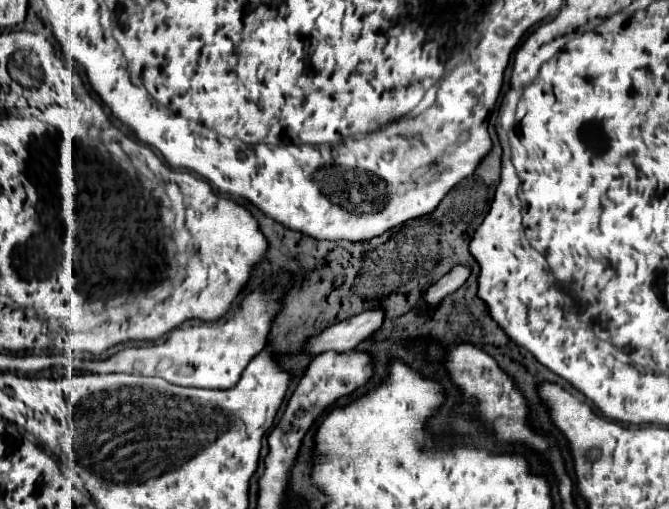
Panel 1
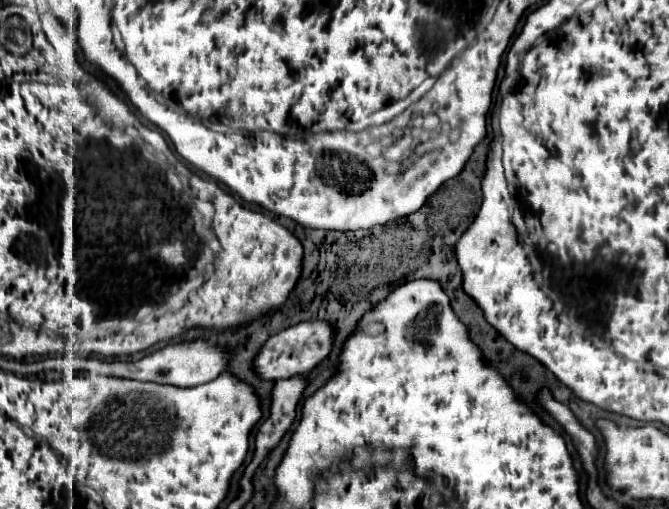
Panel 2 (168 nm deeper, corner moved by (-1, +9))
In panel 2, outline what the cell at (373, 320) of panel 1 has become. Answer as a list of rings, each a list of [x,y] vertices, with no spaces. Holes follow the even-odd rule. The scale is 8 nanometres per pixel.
[[[300,322],[296,326],[290,326],[266,340],[266,344],[260,348],[260,352],[254,358],[254,372],[262,380],[284,380],[292,376],[308,374],[318,362],[322,362],[332,348],[334,330],[328,322]]]

